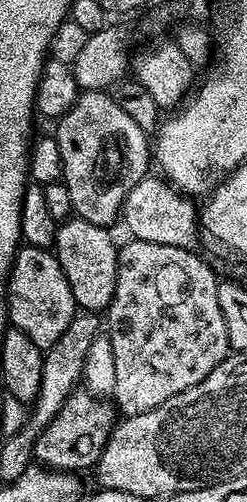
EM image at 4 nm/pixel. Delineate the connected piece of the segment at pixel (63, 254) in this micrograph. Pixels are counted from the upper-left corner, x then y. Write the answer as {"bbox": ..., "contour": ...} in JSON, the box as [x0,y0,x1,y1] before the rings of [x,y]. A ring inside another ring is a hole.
{"bbox":[53,219,117,311],"contour":[[[68,219],[56,228],[53,252],[56,259],[61,263],[61,271],[65,271],[65,279],[69,283],[69,291],[73,291],[73,299],[76,306],[83,311],[103,311],[111,304],[115,294],[115,280],[117,279],[117,256],[116,242],[111,242],[111,237],[102,225],[94,225],[88,221]]]}

